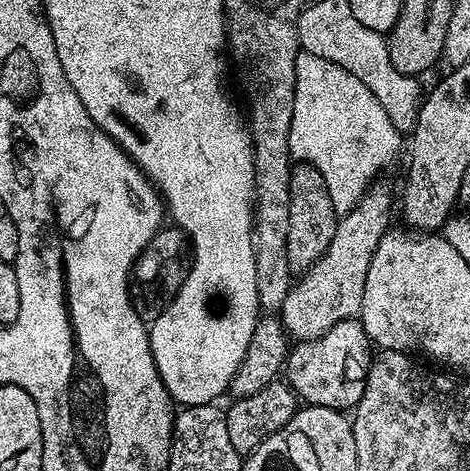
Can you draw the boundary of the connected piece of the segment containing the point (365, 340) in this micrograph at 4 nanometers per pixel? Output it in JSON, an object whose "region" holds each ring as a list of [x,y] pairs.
{"region":[[[349,318],[318,338],[294,342],[286,355],[284,378],[305,405],[350,412],[364,396],[364,384],[372,374],[371,357],[372,343],[365,328],[358,318]]]}

